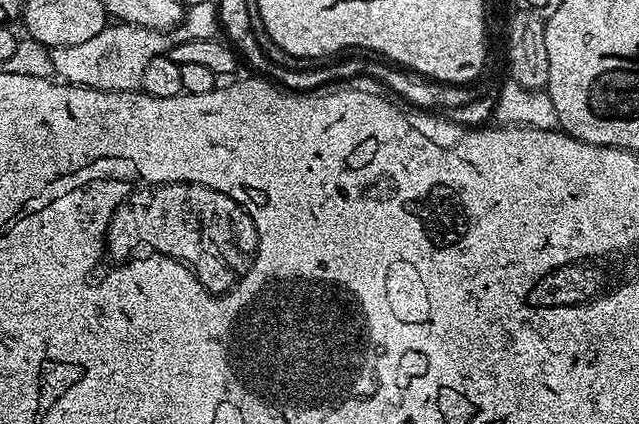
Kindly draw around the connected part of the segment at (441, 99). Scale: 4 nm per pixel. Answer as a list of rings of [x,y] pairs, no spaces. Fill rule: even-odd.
[[[353,54],[353,56],[339,64],[333,66],[325,66],[326,64],[312,67],[309,71],[315,76],[315,90],[321,87],[330,85],[327,84],[333,80],[339,80],[335,82],[341,82],[343,78],[353,78],[361,75],[364,71],[366,74],[385,84],[393,93],[392,95],[398,96],[399,94],[410,107],[423,108],[425,110],[429,108],[443,108],[445,110],[455,110],[457,108],[465,108],[473,104],[477,113],[481,114],[484,111],[487,114],[494,113],[497,100],[499,98],[502,83],[500,80],[489,78],[489,76],[476,81],[472,86],[470,85],[446,85],[442,82],[428,82],[426,77],[420,76],[419,73],[412,73],[405,71],[401,68],[394,68],[386,61],[380,59],[373,62],[367,62],[361,54]]]

